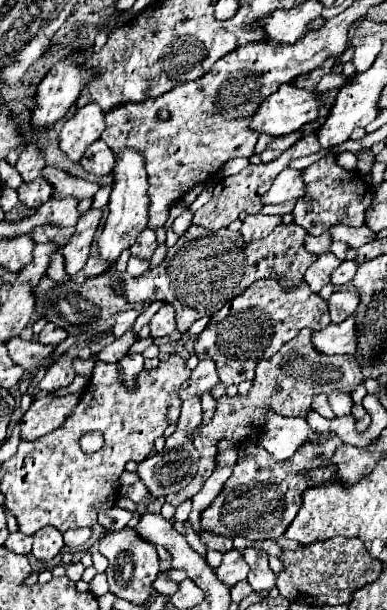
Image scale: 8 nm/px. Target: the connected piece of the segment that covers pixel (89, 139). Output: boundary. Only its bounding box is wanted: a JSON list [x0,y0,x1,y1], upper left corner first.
[59,103,105,161]

